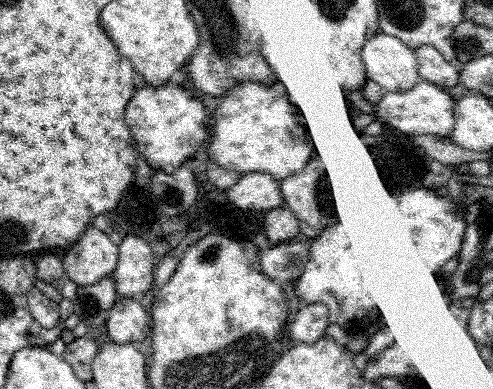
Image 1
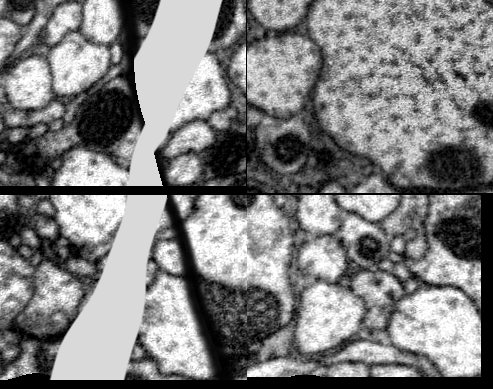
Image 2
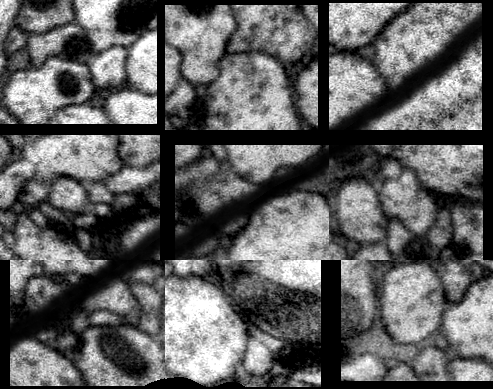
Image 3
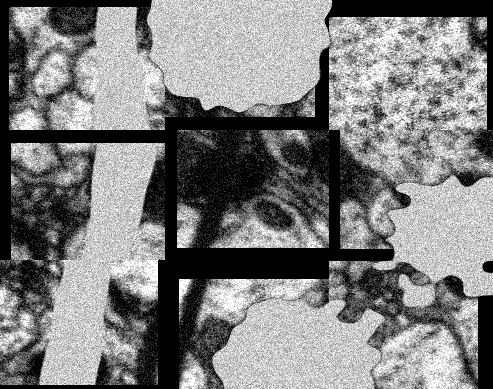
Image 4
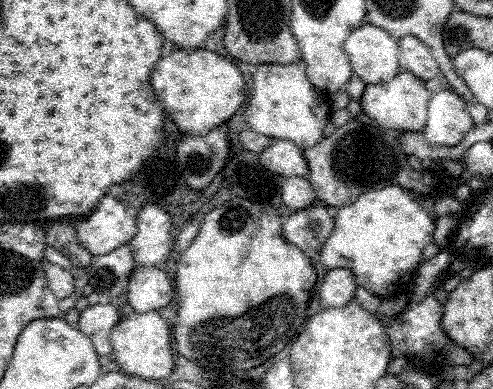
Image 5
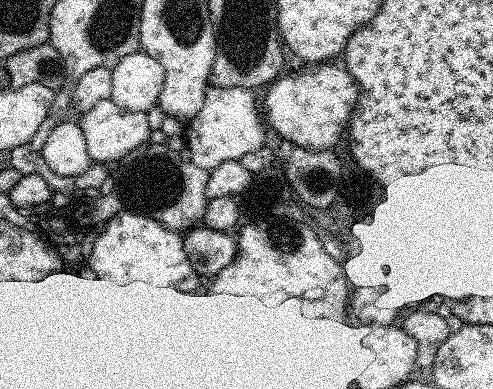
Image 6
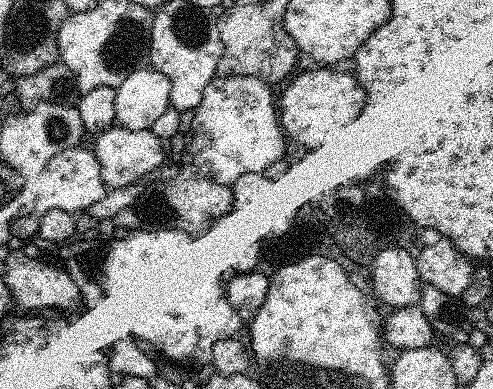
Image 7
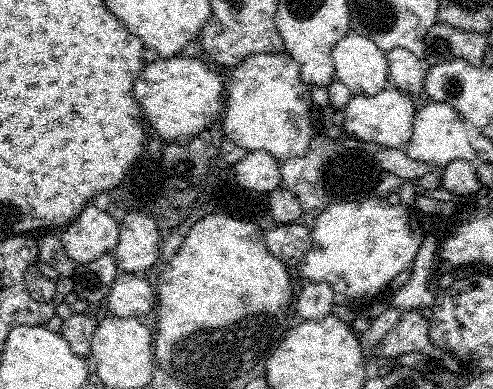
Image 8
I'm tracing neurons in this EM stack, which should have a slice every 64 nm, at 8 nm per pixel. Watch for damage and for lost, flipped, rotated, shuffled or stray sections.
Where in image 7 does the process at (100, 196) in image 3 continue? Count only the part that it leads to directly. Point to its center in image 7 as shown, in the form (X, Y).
(84, 222)

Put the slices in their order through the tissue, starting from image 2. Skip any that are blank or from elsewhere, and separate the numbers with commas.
2, 6, 5, 4, 1, 8, 7, 3

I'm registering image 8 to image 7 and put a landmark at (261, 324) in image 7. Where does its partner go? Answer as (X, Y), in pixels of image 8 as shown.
(275, 275)

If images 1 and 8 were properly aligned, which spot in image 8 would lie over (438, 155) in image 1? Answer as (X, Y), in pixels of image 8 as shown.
(394, 167)

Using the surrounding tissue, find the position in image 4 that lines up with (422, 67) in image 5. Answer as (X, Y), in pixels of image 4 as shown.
(48, 85)

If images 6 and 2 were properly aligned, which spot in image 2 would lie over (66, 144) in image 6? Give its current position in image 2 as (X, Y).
(32, 77)

